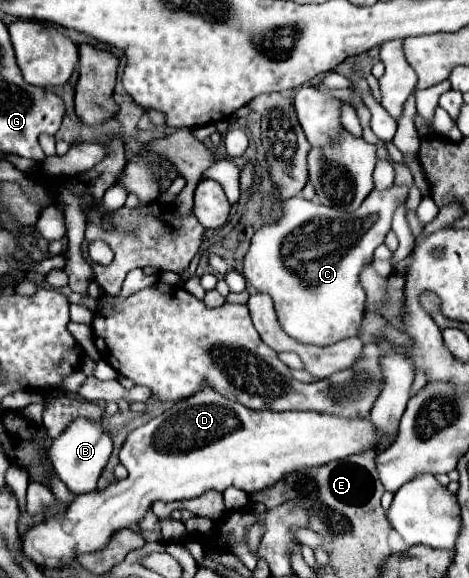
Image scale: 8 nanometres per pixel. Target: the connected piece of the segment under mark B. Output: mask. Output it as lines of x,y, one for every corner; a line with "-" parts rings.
88,419
74,421
74,425
70,425
66,429
66,433
62,433
58,439
54,439
48,449
50,461
52,461
58,477
66,483
66,487
72,495
82,495
82,493
96,489
96,481
98,481
104,465
108,463
110,453
112,453
112,439
106,431
106,425
92,423

